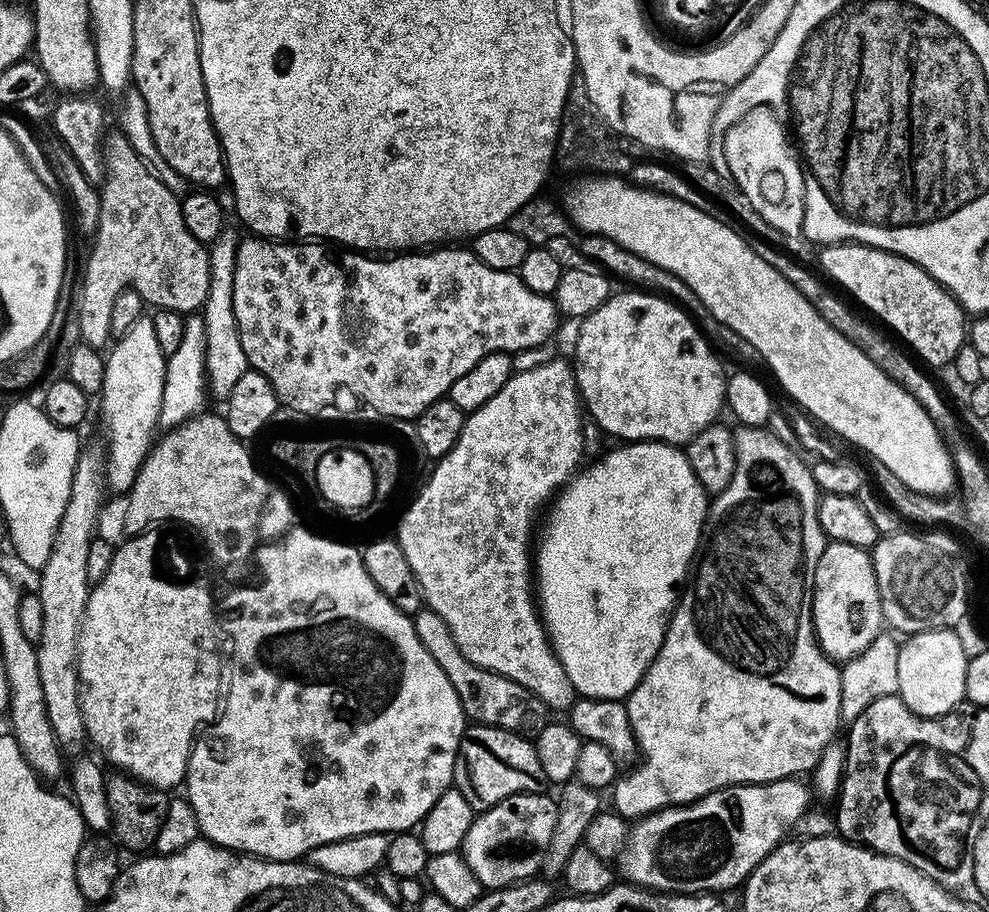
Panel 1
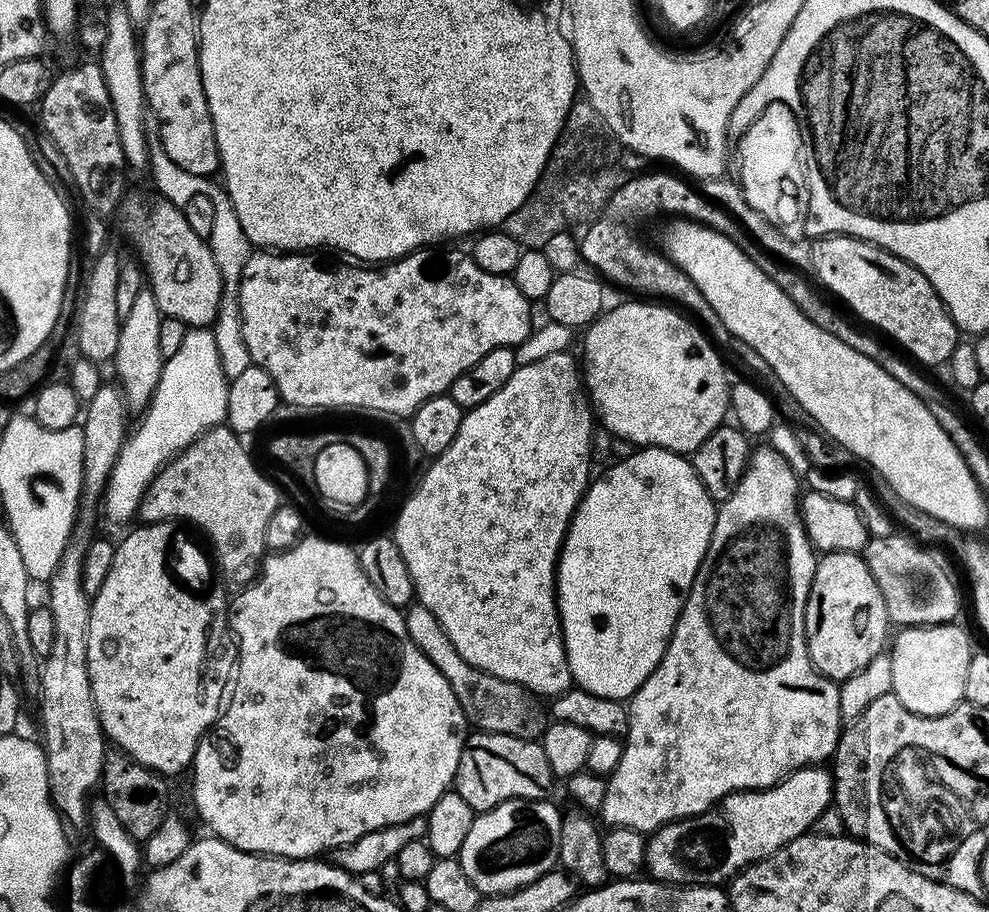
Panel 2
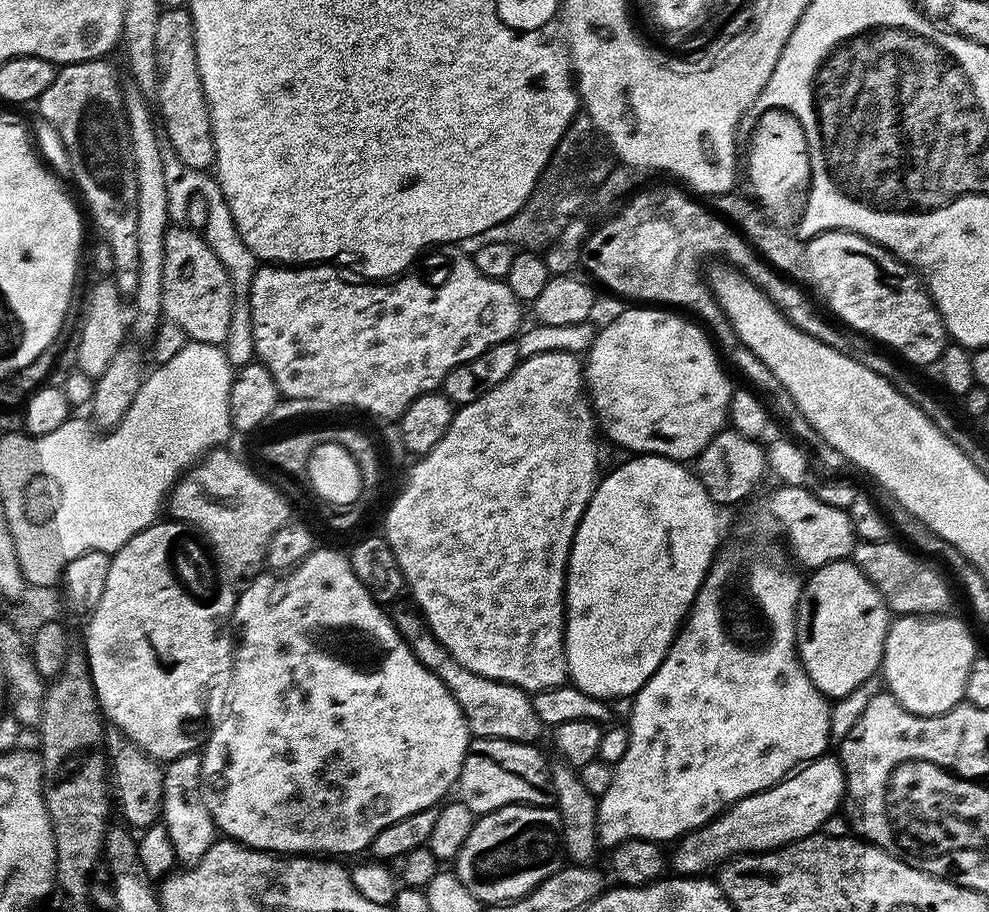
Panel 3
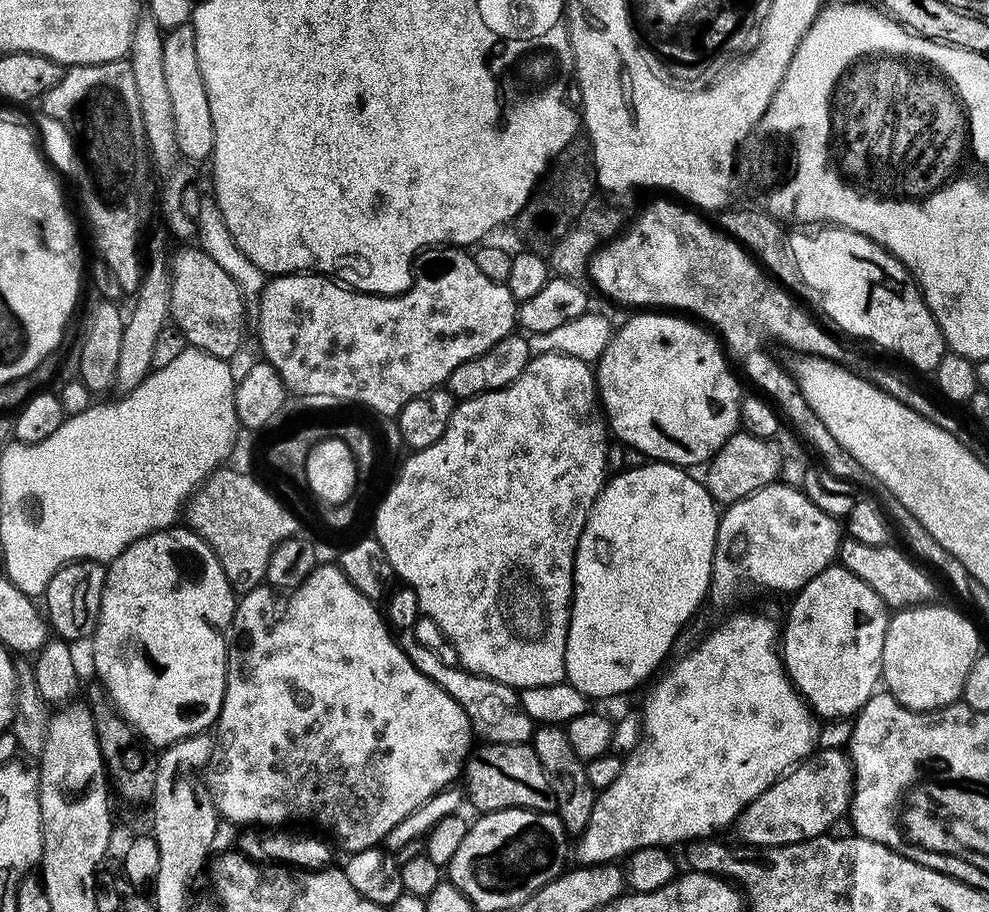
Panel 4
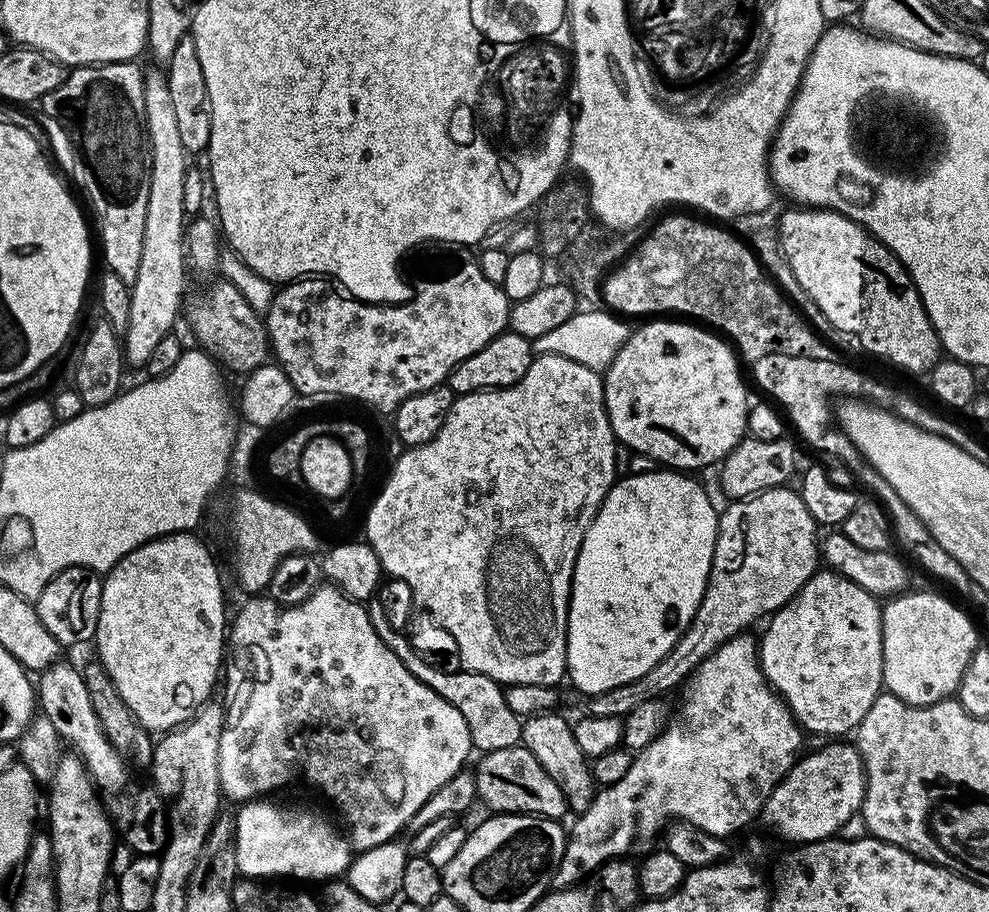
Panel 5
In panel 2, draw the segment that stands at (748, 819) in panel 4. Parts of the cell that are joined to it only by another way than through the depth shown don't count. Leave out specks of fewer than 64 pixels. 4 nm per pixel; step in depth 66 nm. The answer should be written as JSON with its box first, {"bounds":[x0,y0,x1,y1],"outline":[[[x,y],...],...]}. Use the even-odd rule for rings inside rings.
{"bounds":[643,766,833,886],"outline":[[[809,766],[792,772],[771,788],[731,792],[702,814],[663,824],[647,837],[643,867],[661,884],[720,886],[741,868],[765,860],[808,828],[833,803],[831,771]]]}

